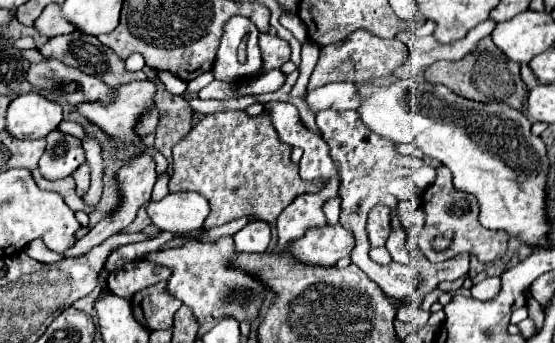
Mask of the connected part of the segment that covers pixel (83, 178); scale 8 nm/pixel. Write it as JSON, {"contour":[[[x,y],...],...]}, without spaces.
{"contour":[[[82,164],[74,174],[74,180],[76,180],[76,194],[78,196],[84,196],[88,186],[90,186],[90,166],[88,164]]]}

